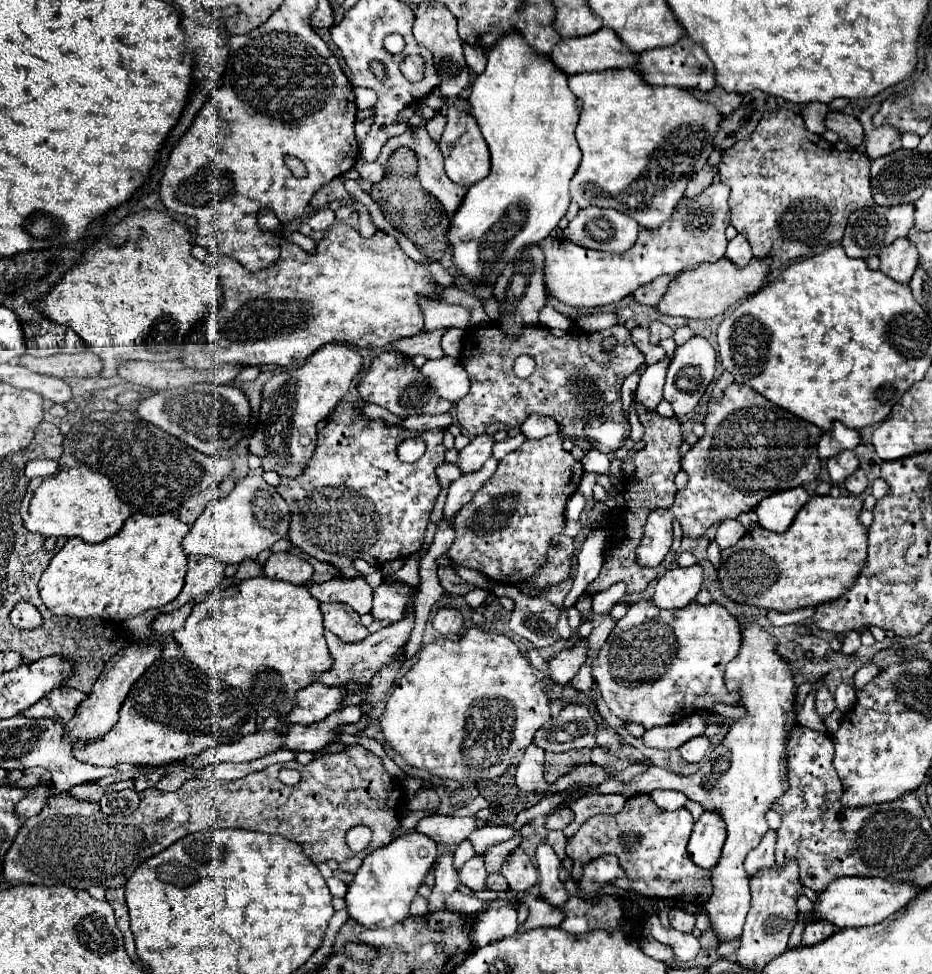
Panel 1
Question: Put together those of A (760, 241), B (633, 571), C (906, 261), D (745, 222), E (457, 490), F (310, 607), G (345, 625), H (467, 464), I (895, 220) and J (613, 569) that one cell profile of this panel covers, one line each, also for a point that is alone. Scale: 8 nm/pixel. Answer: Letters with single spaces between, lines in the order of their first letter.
A D
B J
C
E
F
G
H
I

